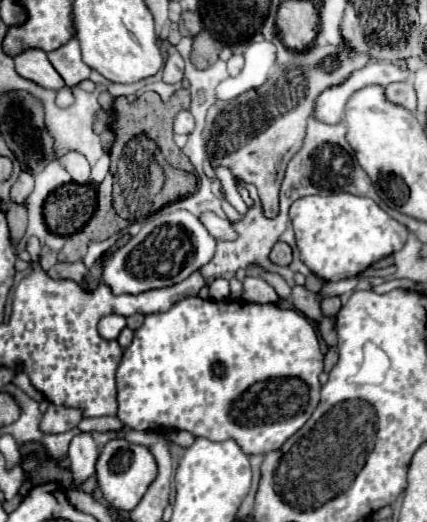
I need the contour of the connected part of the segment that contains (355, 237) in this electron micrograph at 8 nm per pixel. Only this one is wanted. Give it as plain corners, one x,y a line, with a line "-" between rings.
352,193
302,197
292,203
290,219
302,263
324,281
360,275
372,263
400,251
408,237
408,229
380,209
374,199

